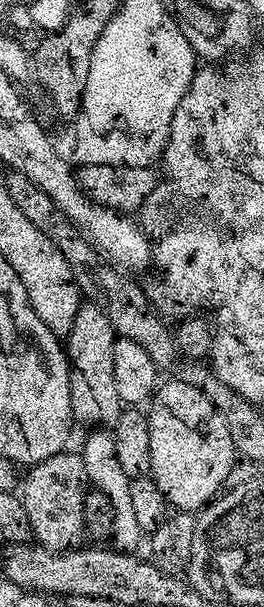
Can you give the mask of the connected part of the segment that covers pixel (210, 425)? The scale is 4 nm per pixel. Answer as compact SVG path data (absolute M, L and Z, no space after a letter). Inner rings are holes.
M168 380L154 391L150 404L151 410L146 411L151 457L149 476L161 488L168 507L198 512L228 485L227 477L237 463L229 424L221 420L221 412L193 384Z

